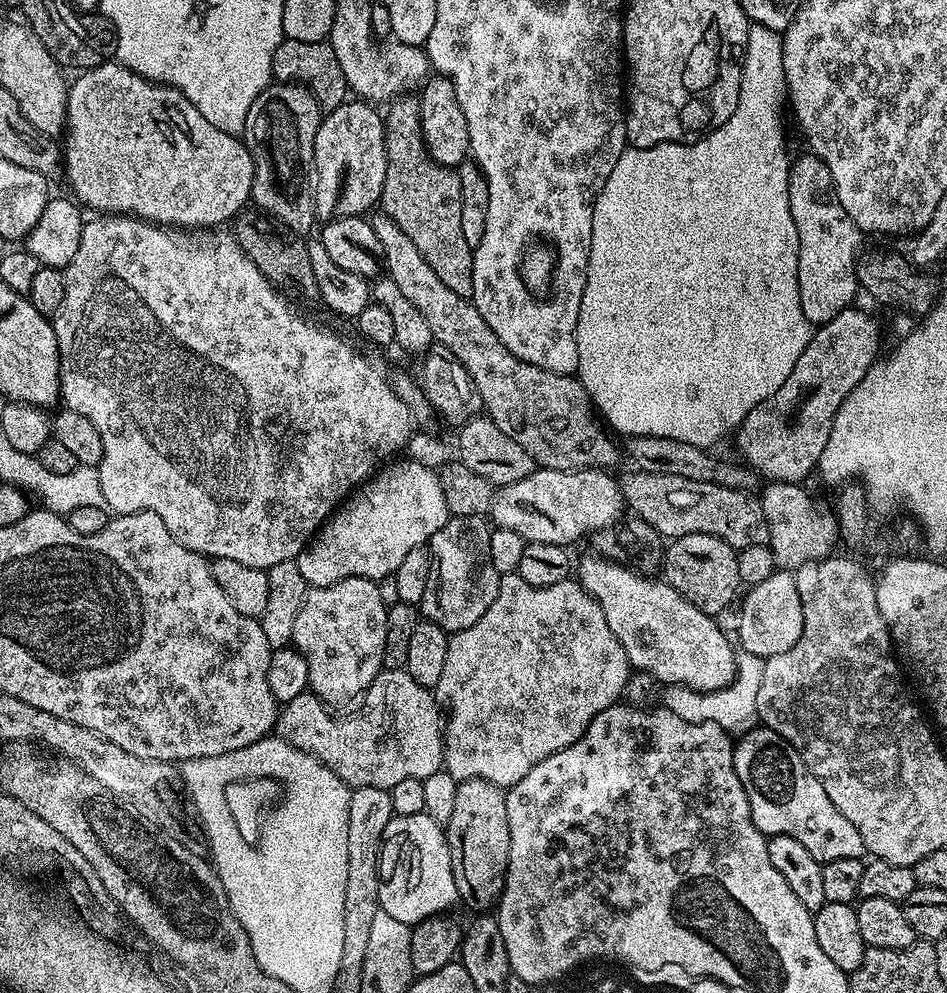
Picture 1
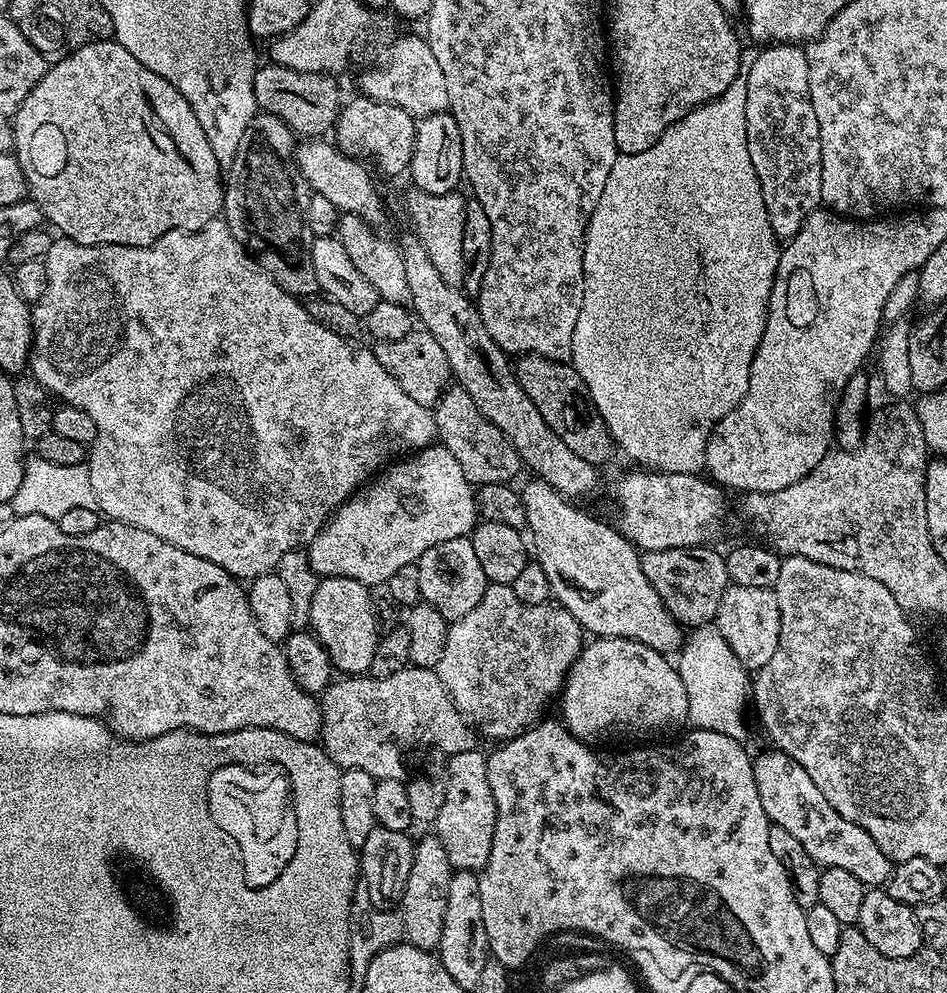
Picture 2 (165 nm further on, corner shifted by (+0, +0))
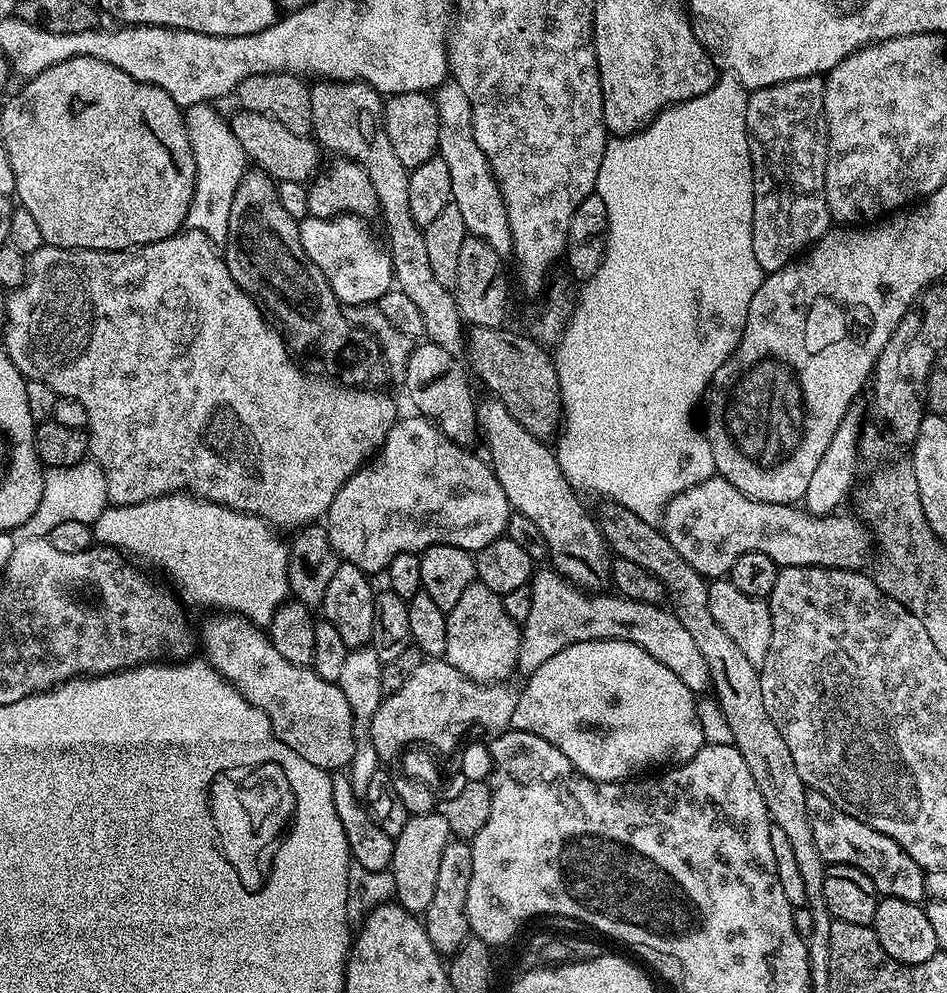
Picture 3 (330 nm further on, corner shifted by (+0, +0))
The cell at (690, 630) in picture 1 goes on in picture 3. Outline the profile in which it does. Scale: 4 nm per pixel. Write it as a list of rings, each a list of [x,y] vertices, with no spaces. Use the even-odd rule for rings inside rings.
[[[487,399],[477,403],[476,426],[482,444],[484,440],[488,447],[487,459],[492,473],[498,478],[502,490],[506,490],[509,505],[515,511],[526,514],[526,518],[542,530],[542,538],[546,538],[548,547],[548,560],[556,573],[583,591],[603,593],[612,579],[614,556],[604,540],[599,523],[595,519],[592,521],[591,514],[580,501],[583,499],[562,474],[555,451],[545,441],[530,434],[530,430],[523,428],[500,400]]]

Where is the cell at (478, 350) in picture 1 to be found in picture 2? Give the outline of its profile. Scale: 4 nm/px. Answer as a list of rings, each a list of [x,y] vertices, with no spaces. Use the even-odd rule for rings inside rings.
[[[308,138],[297,147],[296,165],[304,183],[315,195],[334,202],[337,213],[349,216],[361,216],[367,224],[380,226],[384,220],[384,200],[372,182],[371,176],[363,168],[361,161],[354,156],[347,156],[336,147],[335,143],[324,138]]]

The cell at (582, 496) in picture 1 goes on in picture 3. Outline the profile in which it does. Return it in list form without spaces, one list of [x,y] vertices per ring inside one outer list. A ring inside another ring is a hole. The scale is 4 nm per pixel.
[[[714,474],[664,506],[662,531],[670,546],[705,578],[727,577],[730,566],[747,552],[770,554],[781,568],[863,569],[873,555],[874,541],[855,515],[840,515],[815,517],[791,504],[751,500],[729,480]]]

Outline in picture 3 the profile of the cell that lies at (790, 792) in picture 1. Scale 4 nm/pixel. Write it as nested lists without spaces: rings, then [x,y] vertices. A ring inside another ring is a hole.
[[[809,791],[806,806],[808,807],[810,826],[814,830],[814,846],[818,846],[818,854],[822,854],[825,865],[845,864],[862,870],[872,879],[876,891],[881,897],[902,898],[911,904],[920,904],[925,899],[925,869],[920,868],[918,862],[914,862],[914,858],[910,858],[910,854],[906,854],[906,850],[902,850],[902,846],[898,846],[898,842],[894,842],[894,838],[883,836],[878,830],[866,826],[866,822],[858,822],[858,818],[850,818],[850,814],[838,810],[838,806],[834,806],[830,802],[830,798],[826,798],[821,792]]]

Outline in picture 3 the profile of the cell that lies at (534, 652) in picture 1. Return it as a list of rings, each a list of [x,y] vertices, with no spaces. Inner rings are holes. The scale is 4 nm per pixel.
[[[479,582],[466,586],[466,591],[462,593],[462,598],[458,598],[456,605],[446,613],[448,625],[446,634],[446,650],[444,656],[449,664],[457,668],[463,676],[468,676],[477,682],[504,682],[509,678],[511,672],[517,671],[516,660],[520,657],[520,629],[521,625],[515,624],[506,614],[502,596],[489,586]]]

